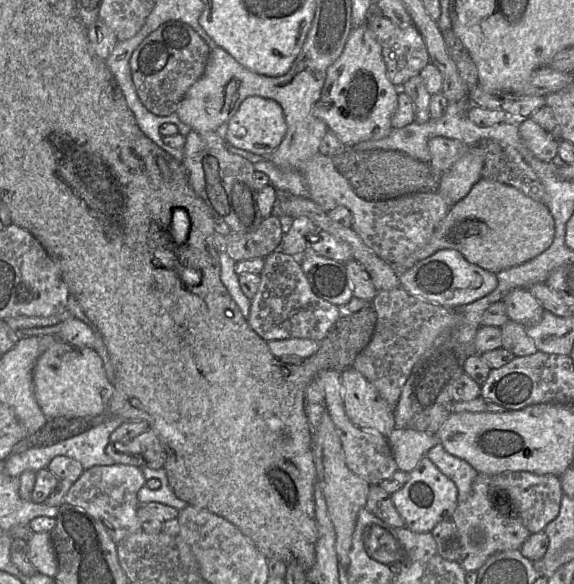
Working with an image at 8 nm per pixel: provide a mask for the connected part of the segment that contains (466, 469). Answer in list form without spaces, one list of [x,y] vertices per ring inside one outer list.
[[[441,444],[431,448],[426,457],[457,487],[458,504],[465,502],[478,472],[466,461],[447,453]]]

